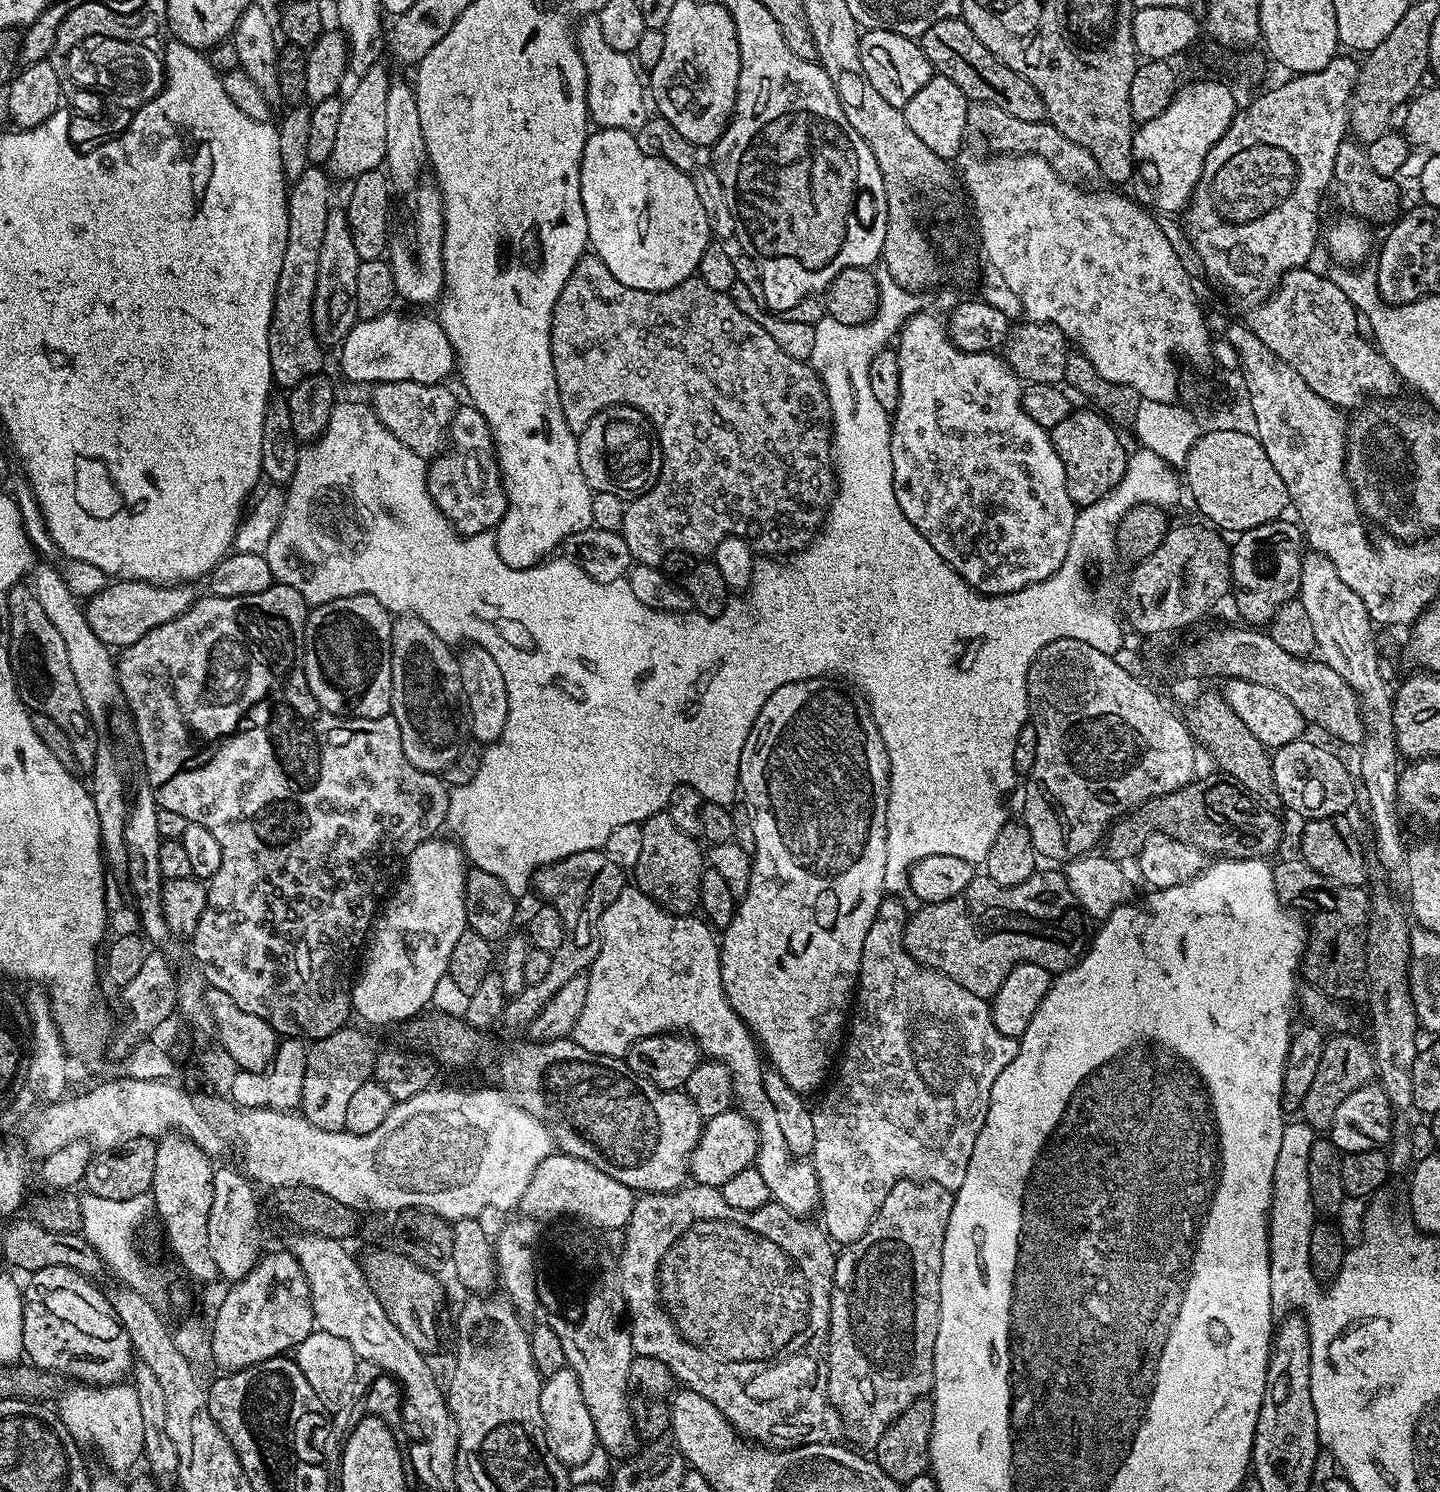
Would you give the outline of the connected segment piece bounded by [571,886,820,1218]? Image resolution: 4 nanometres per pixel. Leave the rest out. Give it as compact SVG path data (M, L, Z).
M626 886L618 894L618 898L614 898L614 902L610 906L606 906L606 910L600 919L600 952L596 956L596 961L587 973L588 989L586 990L586 1006L582 1006L582 1014L578 1014L578 1022L572 1028L571 1039L575 1040L578 1046L582 1046L582 1050L590 1050L594 1054L602 1054L603 1056L627 1057L630 1046L634 1046L634 1042L638 1042L647 1036L653 1036L659 1032L674 1032L677 1034L687 1034L693 1037L697 1044L700 1045L701 1053L705 1057L720 1060L728 1066L732 1081L734 1082L734 1094L736 1095L735 1103L738 1105L739 1111L748 1116L756 1129L760 1131L760 1149L756 1155L754 1167L758 1170L758 1174L762 1174L762 1178L766 1181L766 1186L770 1190L772 1200L782 1207L790 1210L794 1215L801 1218L811 1217L812 1211L817 1211L820 1202L820 1183L816 1177L816 1167L807 1159L797 1158L790 1152L785 1141L785 1135L782 1134L781 1125L778 1123L777 1111L771 1105L770 1098L767 1097L766 1087L763 1086L763 1078L766 1071L765 1065L762 1063L762 1052L758 1047L757 1041L754 1039L752 1030L745 1024L744 1019L737 1014L730 1006L730 1002L724 993L722 986L722 974L720 973L720 945L718 936L715 931L699 915L689 914L687 916L678 916L675 912L668 912L665 908L652 901L651 896L638 887Z

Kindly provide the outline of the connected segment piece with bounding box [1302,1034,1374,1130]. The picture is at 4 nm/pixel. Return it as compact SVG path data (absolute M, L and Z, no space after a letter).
M1332 1034L1324 1041L1322 1058L1315 1071L1314 1082L1307 1091L1302 1107L1302 1119L1314 1130L1328 1130L1334 1122L1338 1106L1342 1105L1350 1094L1369 1083L1374 1076L1374 1057L1372 1049L1356 1036Z

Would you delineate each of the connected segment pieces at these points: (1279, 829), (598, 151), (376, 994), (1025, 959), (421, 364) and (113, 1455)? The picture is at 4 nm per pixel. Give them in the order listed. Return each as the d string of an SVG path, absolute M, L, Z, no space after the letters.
M1208 776L1205 780L1201 778L1193 779L1192 783L1187 784L1184 788L1174 790L1170 794L1162 794L1161 796L1155 796L1150 798L1146 802L1142 802L1137 808L1132 809L1131 812L1125 812L1122 816L1117 816L1116 821L1112 824L1112 827L1108 829L1103 841L1103 851L1111 858L1111 860L1119 860L1121 862L1128 862L1128 859L1139 857L1140 848L1146 842L1146 838L1150 838L1150 834L1157 832L1158 834L1170 834L1170 838L1178 838L1182 842L1186 842L1190 846L1198 846L1198 850L1202 850L1209 857L1212 858L1233 858L1236 860L1258 860L1261 858L1271 857L1271 852L1275 850L1280 844L1280 839L1284 836L1284 828L1280 825L1280 820L1276 817L1277 813L1273 809L1265 808L1255 796L1251 796L1247 790L1240 787L1239 784L1233 782L1228 778L1219 778L1215 780L1214 777Z
M597 127L589 135L582 152L580 189L591 251L608 267L610 274L618 278L618 282L634 290L665 292L699 269L702 254L710 243L710 225L700 201L697 181L668 160L642 151L629 129Z
M440 839L422 842L408 856L402 879L383 901L370 929L366 955L350 993L351 1011L355 1015L357 1012L365 1025L407 1022L421 1015L440 979L445 979L454 945L468 928L464 901L466 853L459 843Z
M1037 870L1026 882L1003 888L987 878L977 878L954 898L946 902L924 904L916 913L907 917L904 926L904 948L925 968L943 972L957 980L970 994L991 1001L1002 986L1006 974L1019 964L1037 964L1047 972L1059 974L1072 967L1084 955L1090 944L1090 928L1084 925L1085 913L1070 890L1067 875L1060 872Z
M389 310L372 319L357 321L341 341L340 364L352 382L416 381L438 384L455 371L456 357L439 319Z
M128 1382L107 1386L68 1386L58 1397L58 1411L66 1430L78 1442L93 1444L104 1455L111 1471L121 1474L144 1455L141 1403Z

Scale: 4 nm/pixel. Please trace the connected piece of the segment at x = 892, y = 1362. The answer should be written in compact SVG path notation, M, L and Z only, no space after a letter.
M903 1180L886 1194L886 1202L878 1210L878 1214L870 1222L866 1234L854 1243L847 1245L836 1257L836 1279L832 1294L830 1310L830 1326L828 1327L828 1399L844 1419L850 1429L850 1436L868 1446L875 1446L882 1434L910 1406L910 1402L927 1397L932 1391L934 1378L934 1342L938 1338L938 1322L940 1321L940 1275L942 1274L942 1242L944 1231L950 1222L950 1210L954 1199L953 1189L937 1184L929 1184L918 1180Z

